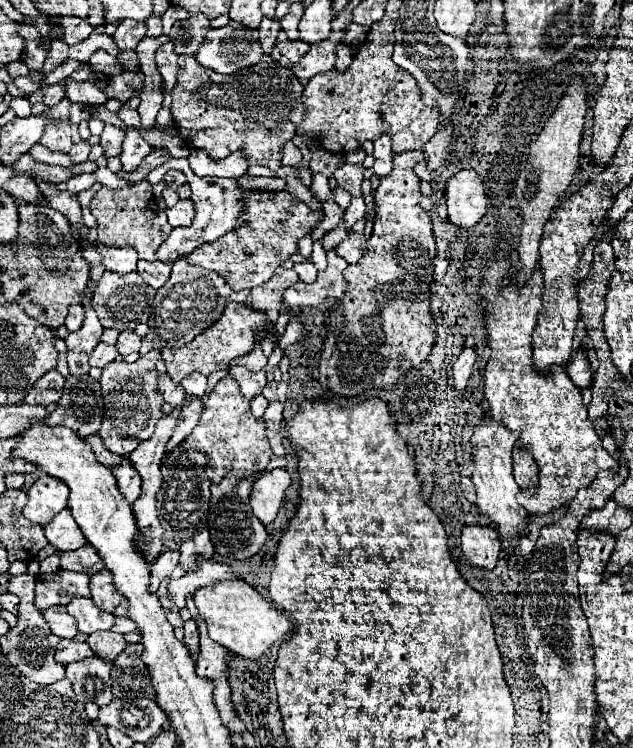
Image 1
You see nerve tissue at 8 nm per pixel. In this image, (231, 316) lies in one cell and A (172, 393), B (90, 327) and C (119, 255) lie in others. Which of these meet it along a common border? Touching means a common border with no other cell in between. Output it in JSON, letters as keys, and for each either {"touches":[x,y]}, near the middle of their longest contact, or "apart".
{"A":{"touches":[171,379]},"B":"apart","C":"apart"}

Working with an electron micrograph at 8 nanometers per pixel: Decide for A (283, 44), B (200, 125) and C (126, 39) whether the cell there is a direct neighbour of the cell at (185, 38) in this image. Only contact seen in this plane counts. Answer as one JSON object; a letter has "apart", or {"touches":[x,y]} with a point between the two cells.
{"A":"apart","B":{"touches":[186,54]},"C":"apart"}

